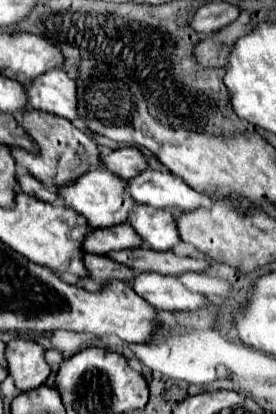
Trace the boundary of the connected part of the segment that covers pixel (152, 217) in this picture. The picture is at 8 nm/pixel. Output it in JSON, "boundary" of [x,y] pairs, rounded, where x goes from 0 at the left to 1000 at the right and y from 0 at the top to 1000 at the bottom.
{"boundary":[[[496,495],[467,519],[467,539],[511,568],[518,587],[562,606],[612,606],[656,582],[634,514],[612,505]]]}

